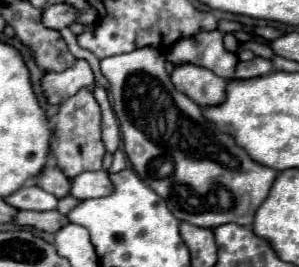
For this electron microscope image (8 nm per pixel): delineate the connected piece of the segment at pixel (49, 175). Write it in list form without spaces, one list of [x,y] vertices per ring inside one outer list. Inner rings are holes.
[[[44,167],[42,173],[36,177],[36,185],[42,187],[44,191],[60,197],[66,197],[70,191],[70,181],[64,173],[60,173],[60,169],[56,167]]]

